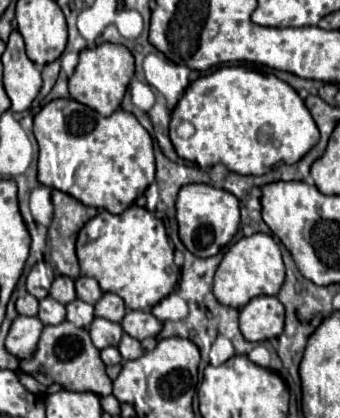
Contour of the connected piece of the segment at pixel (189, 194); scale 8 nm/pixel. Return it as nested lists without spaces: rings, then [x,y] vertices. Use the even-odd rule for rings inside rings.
[[[209,183],[185,185],[177,197],[177,221],[179,239],[195,257],[217,255],[239,229],[239,199]]]

